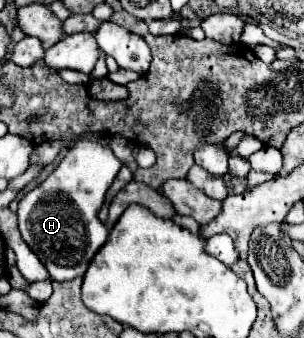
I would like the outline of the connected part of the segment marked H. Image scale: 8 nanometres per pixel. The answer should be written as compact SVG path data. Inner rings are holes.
M76 140L52 174L20 200L20 234L40 262L44 262L52 280L64 282L82 276L96 252L104 246L108 230L98 220L98 210L120 166L122 162L112 154L110 146L94 140Z

